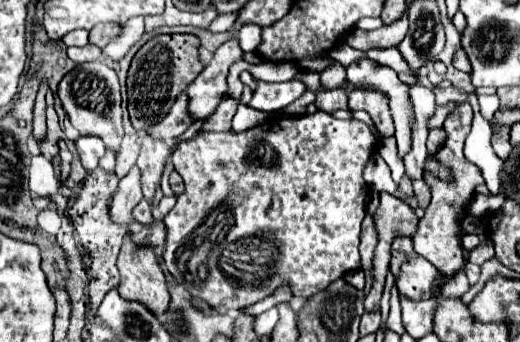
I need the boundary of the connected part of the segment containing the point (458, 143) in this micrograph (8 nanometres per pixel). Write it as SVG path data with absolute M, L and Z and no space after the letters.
M468 102L460 104L446 118L446 122L444 122L446 142L442 144L442 148L434 156L436 156L436 160L440 160L440 164L444 164L444 168L448 168L452 172L452 180L436 180L436 176L432 176L432 172L424 174L424 182L430 186L430 192L432 192L432 202L426 208L424 216L420 218L418 230L414 234L414 250L422 258L432 262L446 276L452 276L460 270L460 222L462 222L462 214L466 214L466 208L470 206L470 202L474 198L476 186L484 184L480 168L472 162L466 162L466 158L462 154L462 146L464 146L464 140L470 132L472 118L474 118L474 112L472 112L472 106Z

